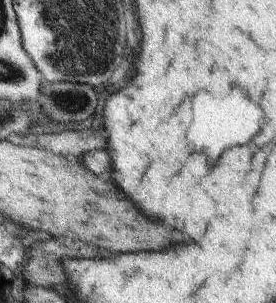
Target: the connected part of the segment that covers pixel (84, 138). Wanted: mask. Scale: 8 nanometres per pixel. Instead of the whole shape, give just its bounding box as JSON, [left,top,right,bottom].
[23,130,106,156]

